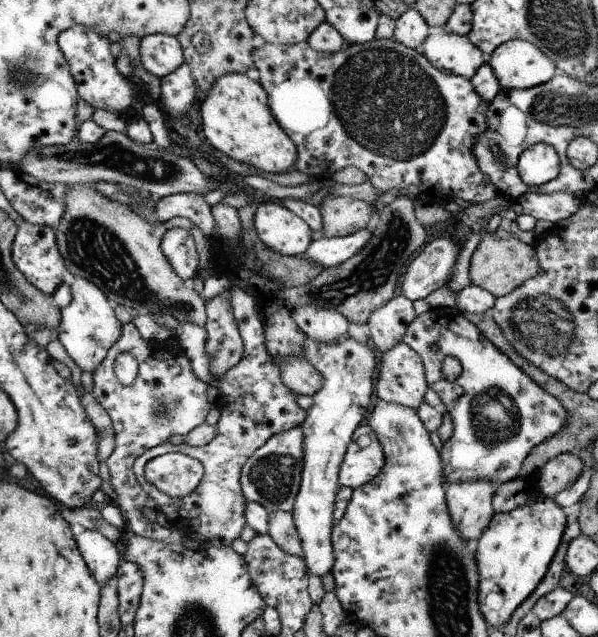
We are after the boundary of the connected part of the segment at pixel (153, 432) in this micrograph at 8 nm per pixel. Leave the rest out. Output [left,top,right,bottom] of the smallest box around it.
[92,323,212,544]

